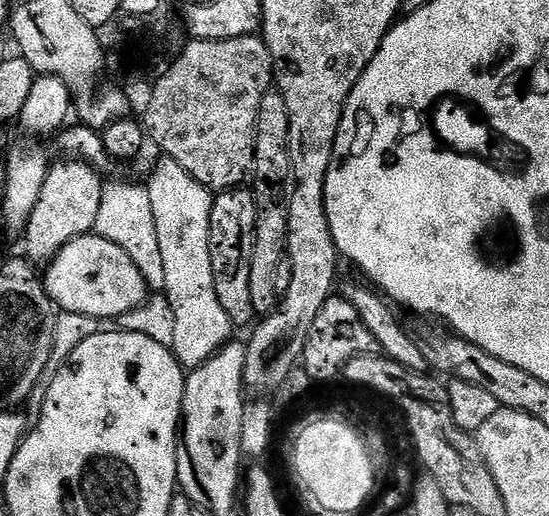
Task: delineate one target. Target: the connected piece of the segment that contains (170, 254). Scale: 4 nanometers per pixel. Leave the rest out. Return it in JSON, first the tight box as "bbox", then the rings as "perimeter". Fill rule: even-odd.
{"bbox":[145,157,233,369],"perimeter":[[[166,157],[160,160],[152,169],[151,180],[146,180],[145,186],[153,205],[157,242],[161,247],[162,264],[165,265],[165,285],[162,294],[166,295],[173,309],[173,341],[170,348],[184,369],[194,369],[213,358],[233,339],[233,325],[229,321],[229,313],[225,313],[225,309],[221,309],[221,301],[217,301],[217,289],[213,285],[213,261],[209,257],[211,210],[215,200],[212,192],[193,177],[189,177],[189,173],[185,173],[185,169],[177,165],[177,161]]]}

